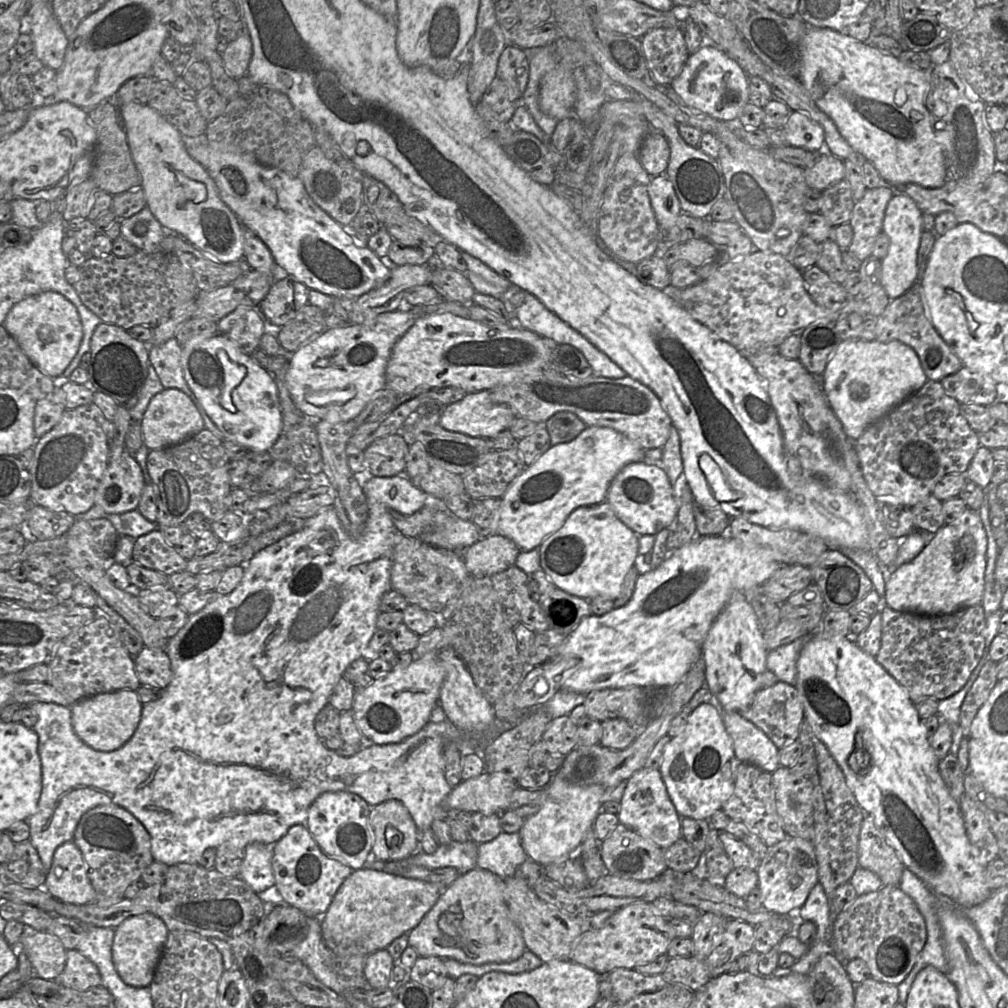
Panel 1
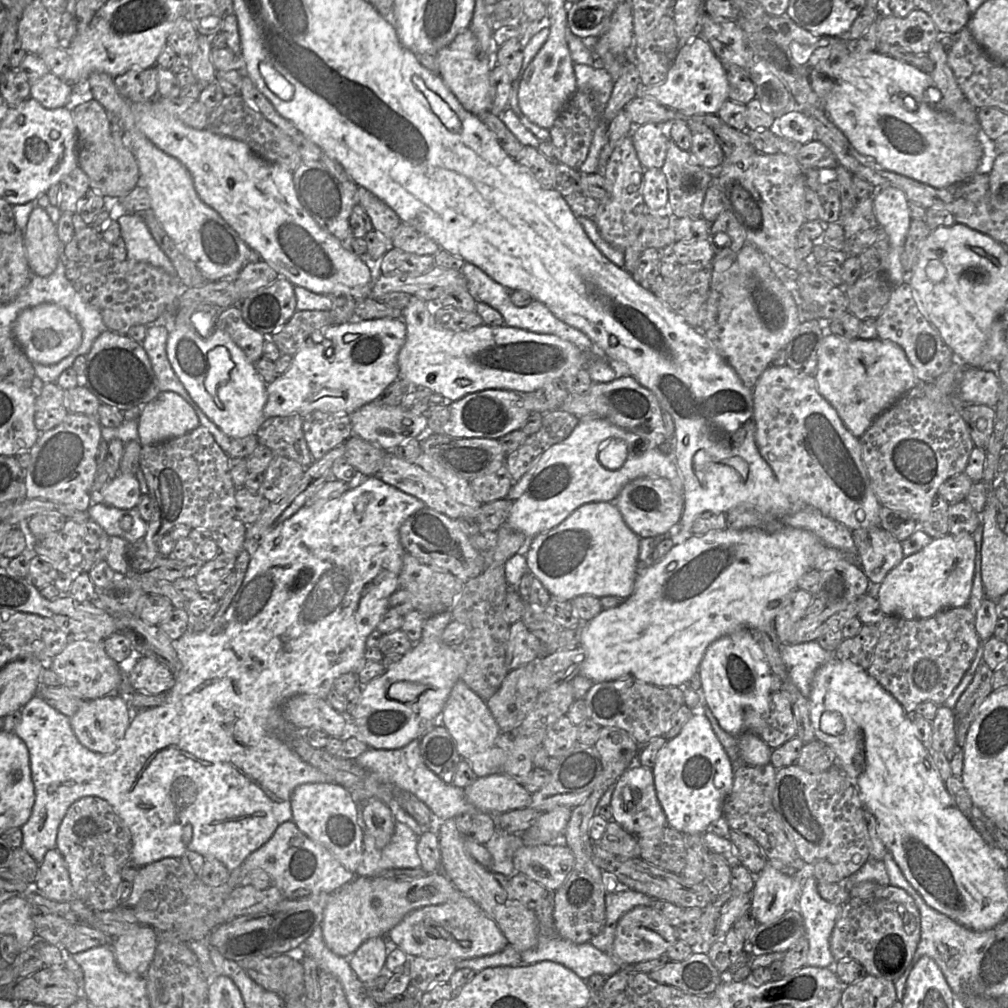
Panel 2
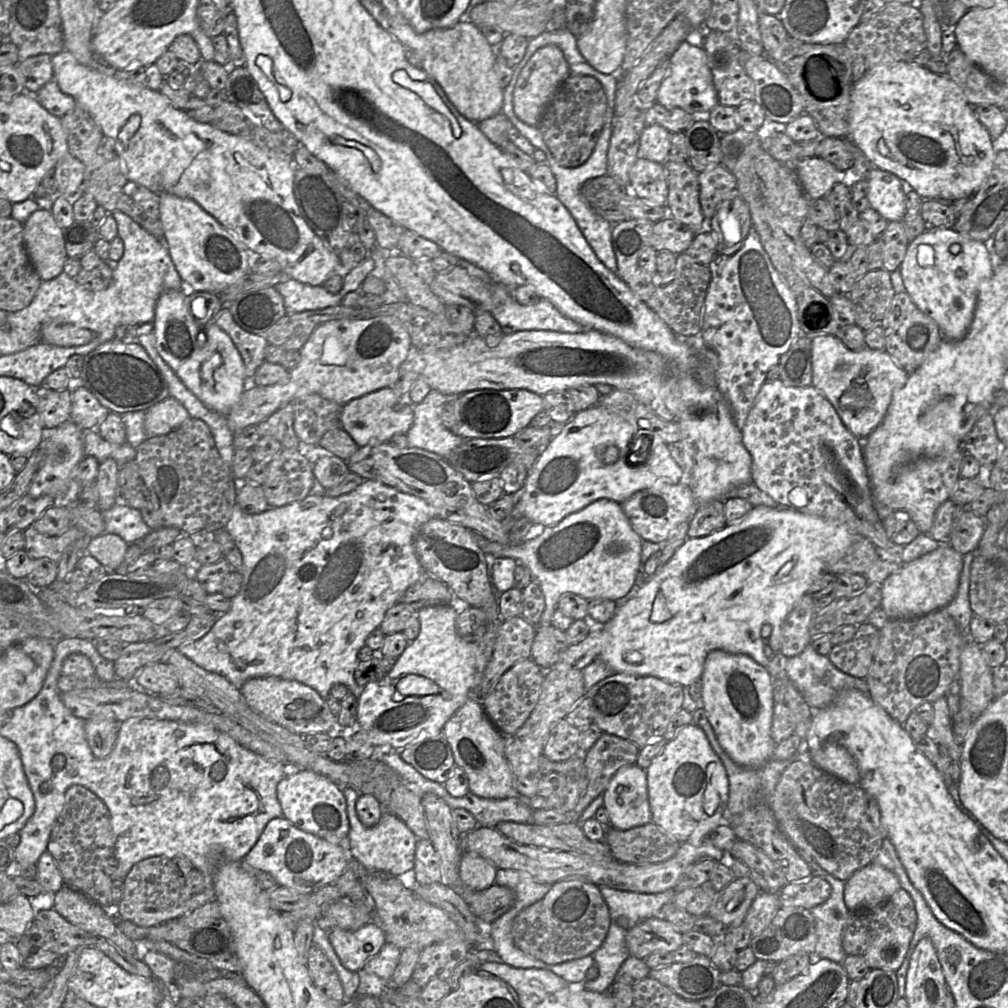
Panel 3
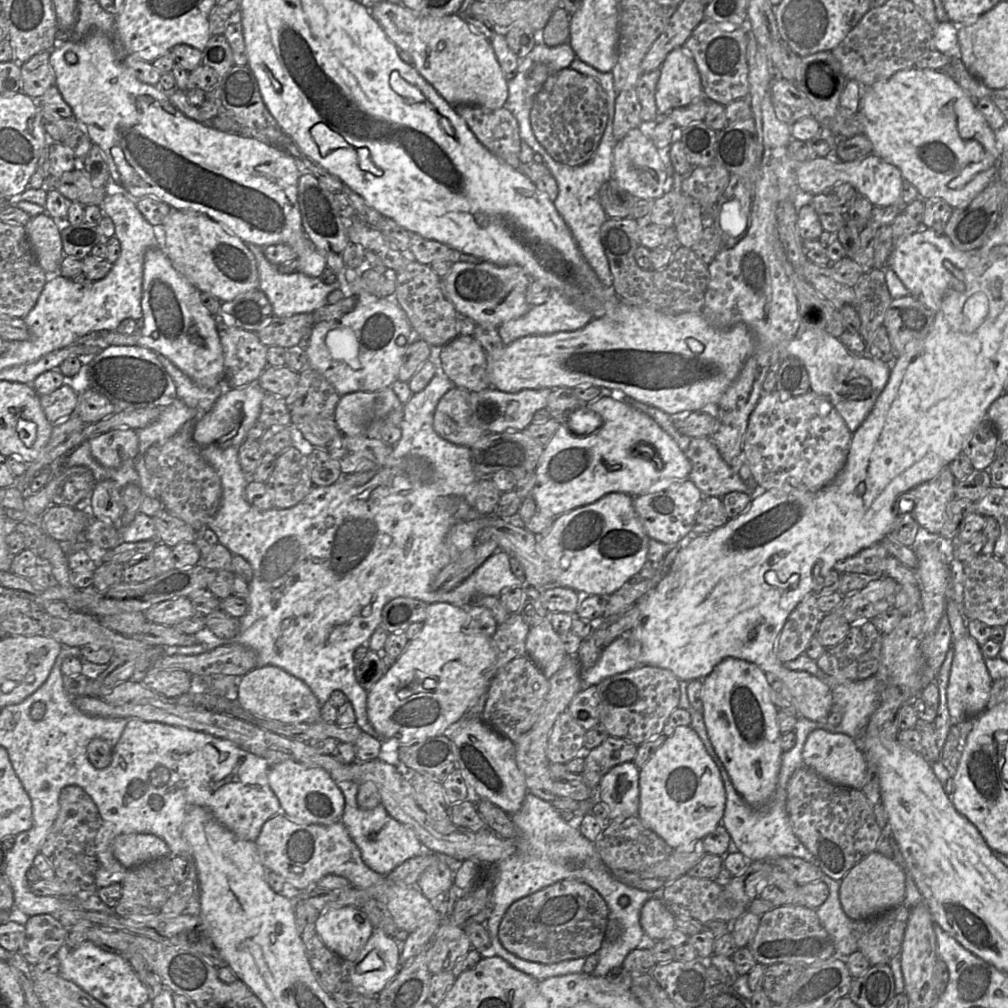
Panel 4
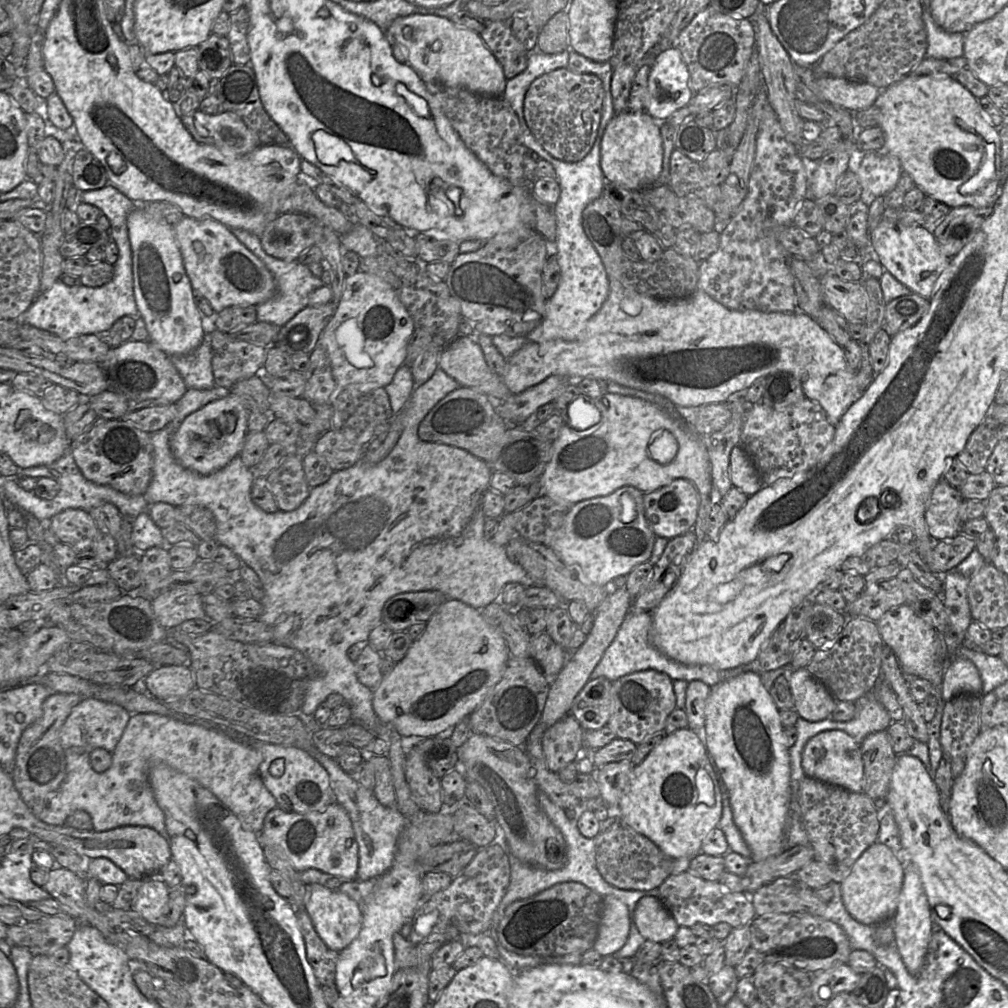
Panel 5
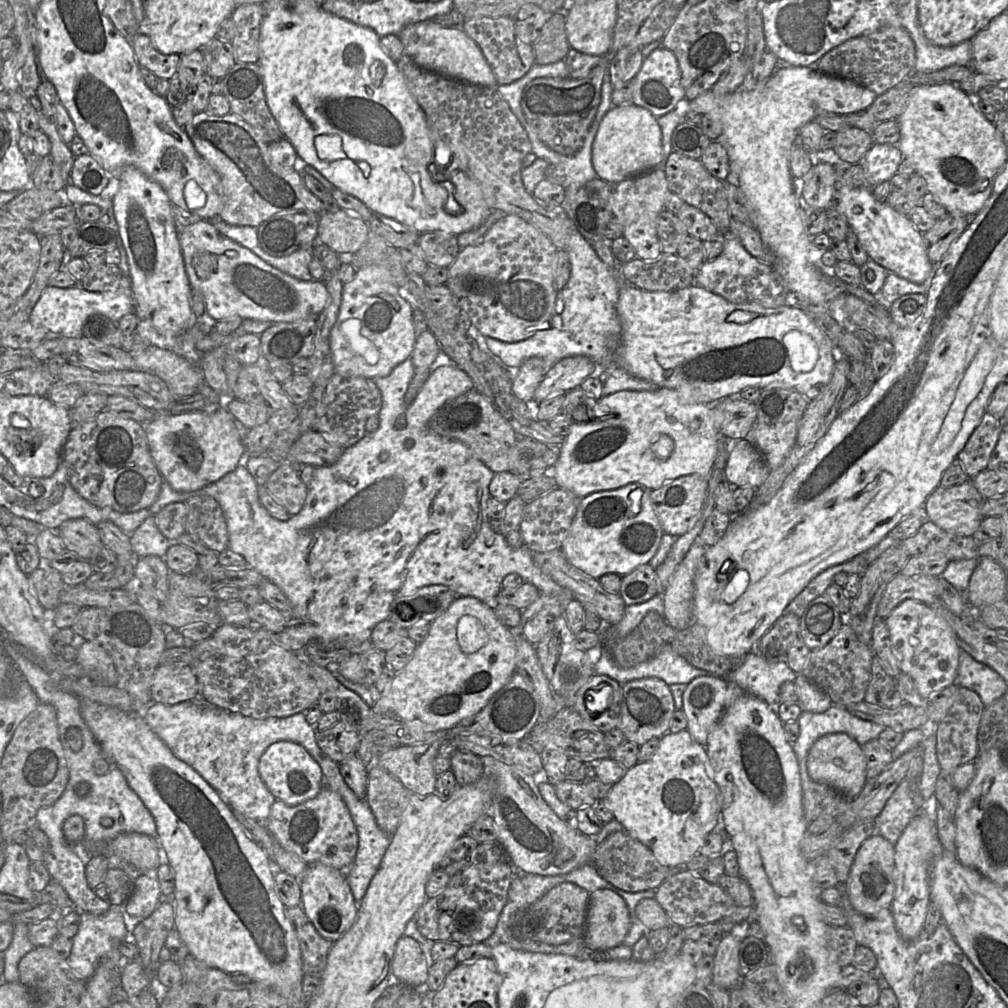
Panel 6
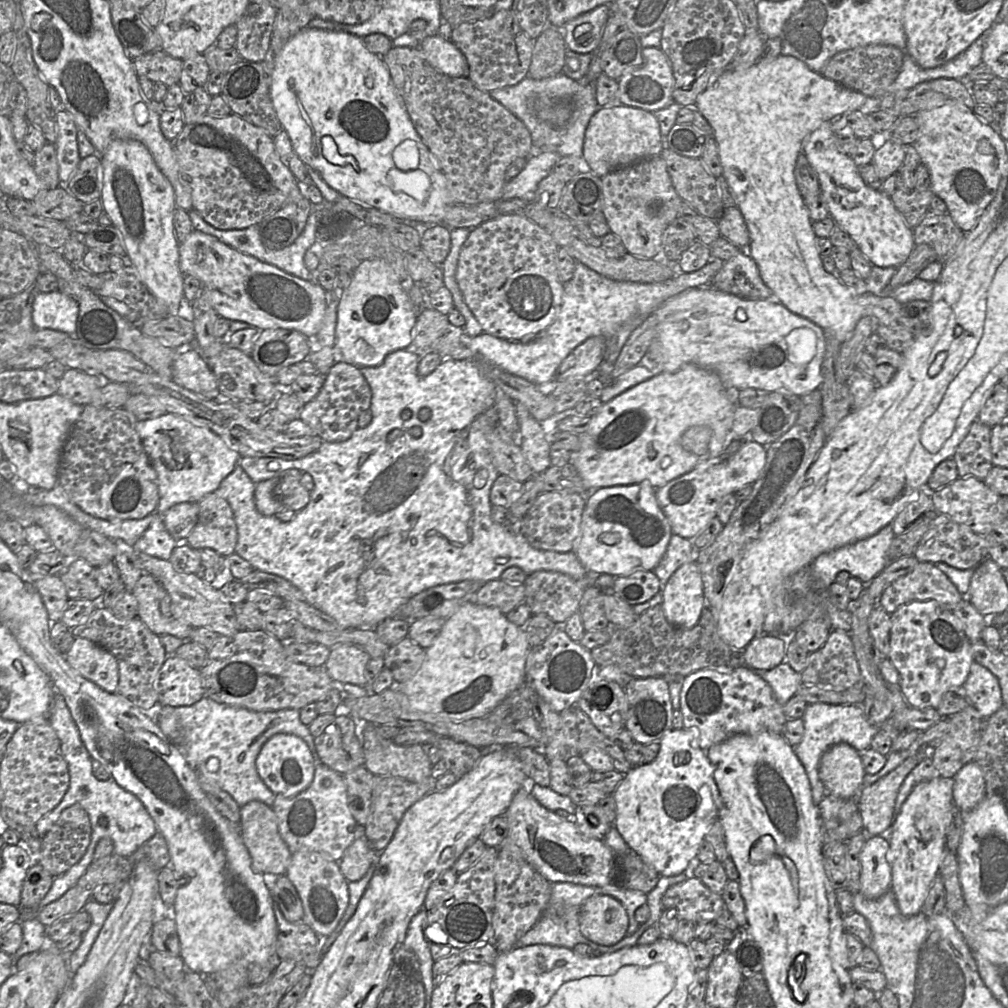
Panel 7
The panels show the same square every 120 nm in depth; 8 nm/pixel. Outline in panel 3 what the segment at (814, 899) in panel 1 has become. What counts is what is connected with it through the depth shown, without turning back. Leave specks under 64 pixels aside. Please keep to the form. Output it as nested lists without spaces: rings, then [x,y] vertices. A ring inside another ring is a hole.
[[[801,850],[797,851],[810,866],[812,875],[823,878],[831,886],[829,898],[810,910],[815,921],[817,934],[813,957],[814,959],[826,958],[842,964],[847,956],[842,947],[842,936],[851,917],[851,912],[844,900],[845,882],[828,874],[808,854]]]

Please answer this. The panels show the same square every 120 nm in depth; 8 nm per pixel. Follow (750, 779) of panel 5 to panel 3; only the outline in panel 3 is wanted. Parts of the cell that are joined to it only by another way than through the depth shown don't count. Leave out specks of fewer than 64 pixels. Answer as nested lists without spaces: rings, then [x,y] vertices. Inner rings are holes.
[[[716,649],[708,653],[700,681],[702,709],[727,755],[743,767],[760,767],[770,760],[776,744],[771,735],[774,699],[768,671],[745,654]]]

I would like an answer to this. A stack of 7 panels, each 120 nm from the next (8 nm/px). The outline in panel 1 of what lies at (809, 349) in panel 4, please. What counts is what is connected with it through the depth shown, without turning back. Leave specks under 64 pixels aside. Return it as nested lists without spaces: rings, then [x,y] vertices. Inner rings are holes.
[[[842,340],[829,359],[823,374],[817,376],[819,377],[829,406],[842,424],[846,435],[853,441],[857,440],[870,424],[887,415],[928,381],[916,352],[897,340]]]

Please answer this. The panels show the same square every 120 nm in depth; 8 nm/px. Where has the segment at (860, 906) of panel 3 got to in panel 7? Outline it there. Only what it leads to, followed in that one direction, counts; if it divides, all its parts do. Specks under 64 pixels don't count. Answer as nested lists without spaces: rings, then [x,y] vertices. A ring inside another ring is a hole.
[[[868,836],[860,852],[860,892],[868,899],[878,899],[891,890],[889,842],[882,836]]]

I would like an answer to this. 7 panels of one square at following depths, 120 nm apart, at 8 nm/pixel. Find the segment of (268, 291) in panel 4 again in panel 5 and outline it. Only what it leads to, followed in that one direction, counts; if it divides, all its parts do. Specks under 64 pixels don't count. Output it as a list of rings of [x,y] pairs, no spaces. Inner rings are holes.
[[[231,229],[232,233],[242,242],[254,255],[265,264],[272,273],[276,282],[276,292],[268,301],[257,305],[257,321],[267,322],[277,326],[283,326],[291,320],[298,312],[308,306],[309,295],[317,288],[324,286],[322,280],[314,276],[308,266],[297,260],[284,261],[268,255],[260,242],[260,237],[244,229]]]

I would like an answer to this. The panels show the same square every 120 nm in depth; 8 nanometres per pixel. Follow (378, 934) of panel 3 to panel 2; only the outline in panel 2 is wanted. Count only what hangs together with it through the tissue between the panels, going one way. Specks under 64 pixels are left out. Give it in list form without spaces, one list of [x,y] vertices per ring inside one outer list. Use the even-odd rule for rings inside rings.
[[[374,937],[366,940],[348,958],[348,962],[358,979],[366,983],[379,975],[385,966],[387,954],[384,937]]]

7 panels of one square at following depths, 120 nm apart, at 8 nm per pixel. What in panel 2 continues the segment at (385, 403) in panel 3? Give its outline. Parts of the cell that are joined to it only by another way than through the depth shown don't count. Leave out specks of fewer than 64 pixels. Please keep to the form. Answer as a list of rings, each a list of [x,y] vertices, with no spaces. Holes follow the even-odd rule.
[[[379,399],[365,404],[349,416],[355,436],[385,451],[417,438],[428,425],[426,415],[414,414],[401,405],[383,404]]]

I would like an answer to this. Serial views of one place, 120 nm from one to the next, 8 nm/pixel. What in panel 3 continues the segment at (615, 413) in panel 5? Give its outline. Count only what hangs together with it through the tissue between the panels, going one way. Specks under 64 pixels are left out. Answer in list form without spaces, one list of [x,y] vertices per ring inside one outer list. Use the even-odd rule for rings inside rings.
[[[597,404],[576,413],[540,451],[538,459],[527,475],[521,489],[521,497],[514,506],[536,526],[548,527],[559,523],[569,514],[583,509],[598,499],[607,498],[622,504],[637,491],[651,488],[658,483],[677,484],[681,481],[685,481],[683,468],[672,458],[666,443],[656,441],[645,429],[640,429],[635,433],[629,422]],[[642,442],[651,447],[647,458],[631,461],[633,459],[631,457],[638,455],[639,449],[643,448]],[[610,445],[618,448],[619,457],[614,464],[607,465],[602,461],[601,456],[605,448]]]

